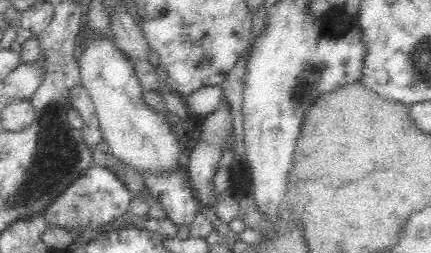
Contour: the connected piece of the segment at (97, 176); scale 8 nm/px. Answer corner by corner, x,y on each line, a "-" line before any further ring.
93,165
80,177
52,206
48,206
44,219
47,226
56,226
65,230
82,230
94,226
114,225
123,220
132,201
128,185
115,172
102,166

